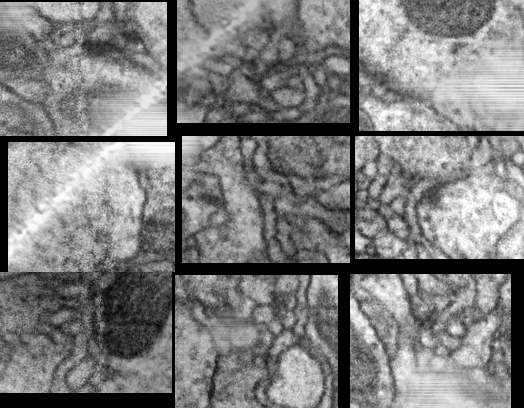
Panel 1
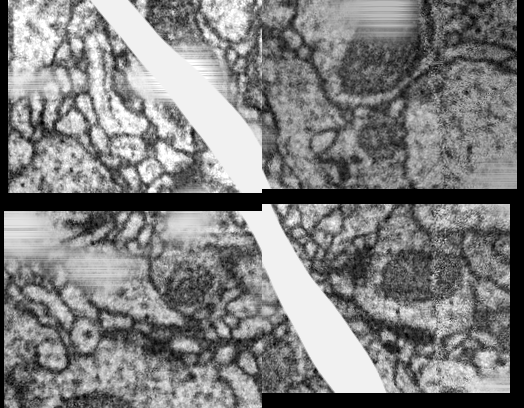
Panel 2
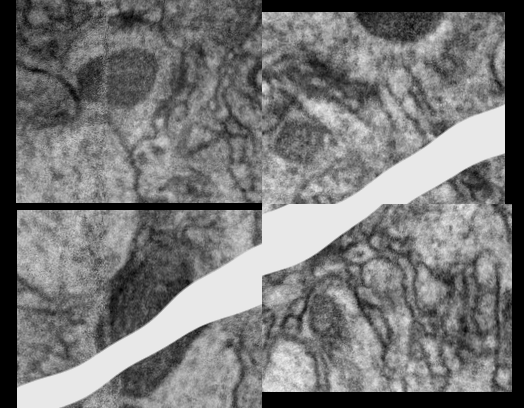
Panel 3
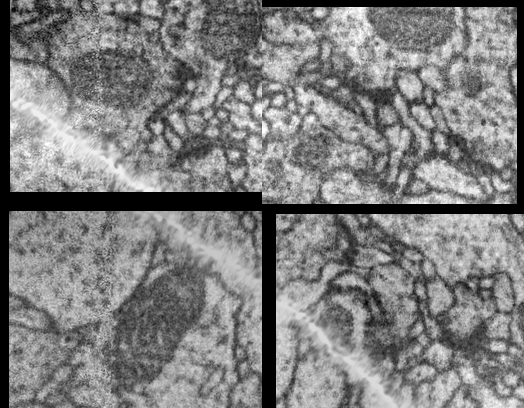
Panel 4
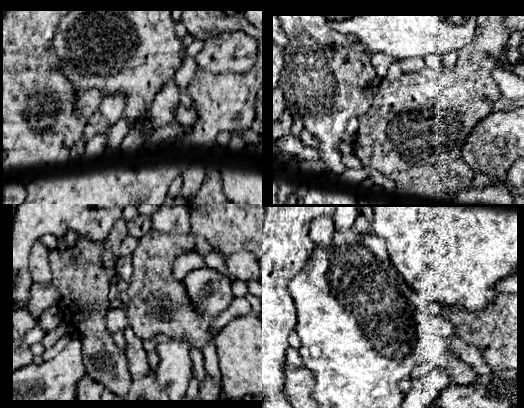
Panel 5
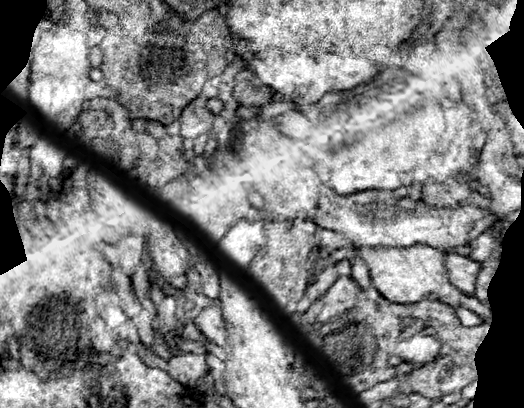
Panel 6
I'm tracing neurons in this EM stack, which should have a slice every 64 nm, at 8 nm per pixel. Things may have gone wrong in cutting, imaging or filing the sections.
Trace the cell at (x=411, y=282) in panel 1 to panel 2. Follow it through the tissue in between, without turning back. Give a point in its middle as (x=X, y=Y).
(x=97, y=137)

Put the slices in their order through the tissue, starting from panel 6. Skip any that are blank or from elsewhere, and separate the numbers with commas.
6, 5, 4, 3, 2, 1

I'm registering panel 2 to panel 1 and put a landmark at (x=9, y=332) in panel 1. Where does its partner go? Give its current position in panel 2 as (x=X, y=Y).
(x=512, y=3)

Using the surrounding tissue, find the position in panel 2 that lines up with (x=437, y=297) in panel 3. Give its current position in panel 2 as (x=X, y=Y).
(x=69, y=119)

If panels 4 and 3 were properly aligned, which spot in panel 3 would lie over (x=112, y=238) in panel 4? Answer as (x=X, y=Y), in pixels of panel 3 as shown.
(x=103, y=214)

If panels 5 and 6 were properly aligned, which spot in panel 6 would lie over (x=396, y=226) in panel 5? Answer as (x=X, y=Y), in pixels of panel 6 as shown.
(x=317, y=78)

